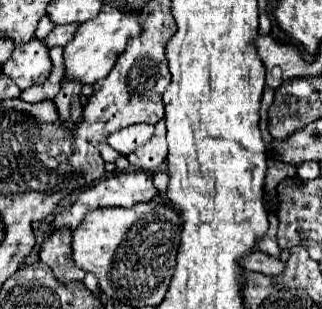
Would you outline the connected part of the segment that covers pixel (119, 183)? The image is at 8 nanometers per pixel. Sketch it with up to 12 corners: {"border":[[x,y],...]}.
{"border":[[152,174],[102,178],[62,210],[52,228],[76,228],[94,208],[132,206],[158,194]]}

